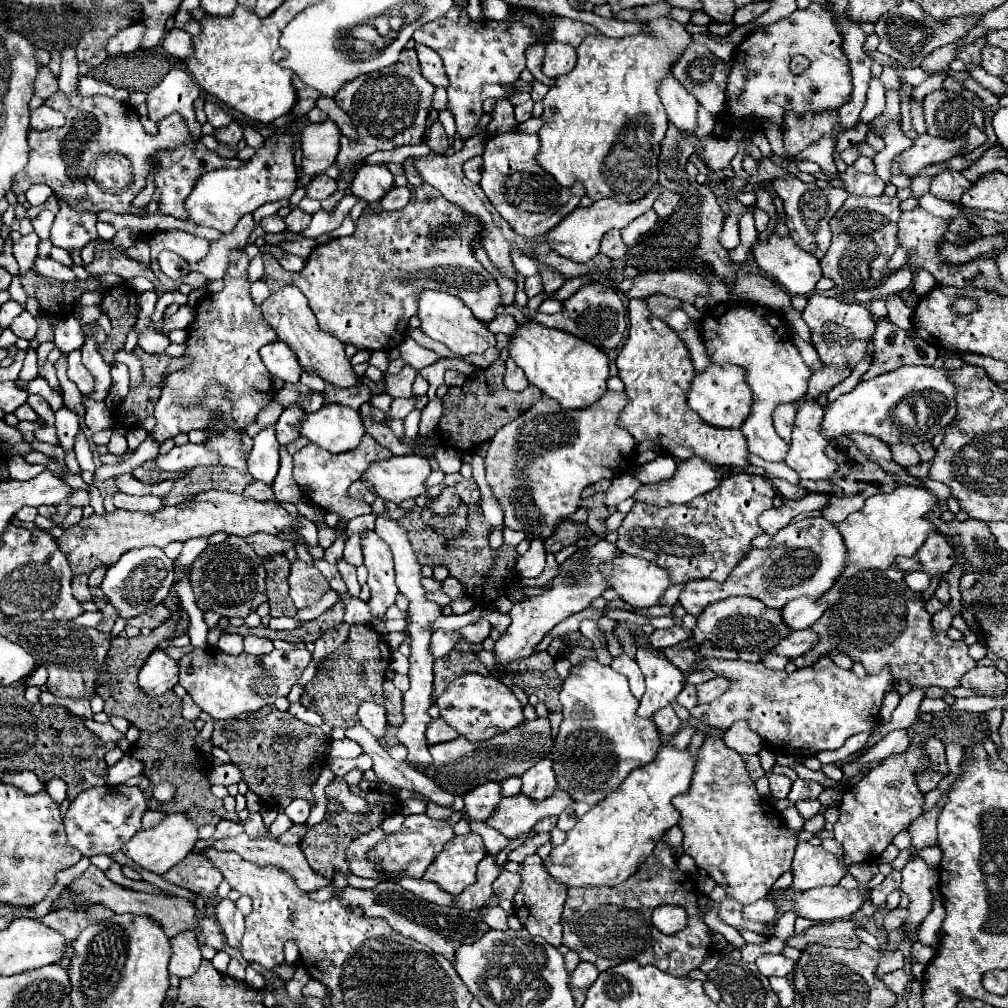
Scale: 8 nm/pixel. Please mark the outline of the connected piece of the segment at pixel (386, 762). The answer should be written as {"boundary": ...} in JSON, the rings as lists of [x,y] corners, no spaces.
{"boundary":[[[360,724],[348,728],[346,738],[358,742],[364,748],[364,752],[374,760],[374,772],[378,774],[380,780],[388,782],[394,788],[406,788],[412,792],[420,792],[426,796],[426,800],[432,800],[438,806],[446,806],[446,808],[452,806],[454,802],[452,794],[438,788],[432,778],[422,776],[420,772],[412,770],[406,762],[392,760],[390,754],[380,746],[380,742],[372,734],[368,734],[366,728],[360,728]]]}

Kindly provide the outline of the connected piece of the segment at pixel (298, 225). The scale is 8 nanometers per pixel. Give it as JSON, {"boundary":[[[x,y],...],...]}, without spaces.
{"boundary":[[[292,208],[292,212],[284,218],[286,228],[288,228],[290,232],[302,232],[302,230],[310,224],[310,220],[312,220],[312,214],[306,214],[306,212],[300,210],[300,208]]]}

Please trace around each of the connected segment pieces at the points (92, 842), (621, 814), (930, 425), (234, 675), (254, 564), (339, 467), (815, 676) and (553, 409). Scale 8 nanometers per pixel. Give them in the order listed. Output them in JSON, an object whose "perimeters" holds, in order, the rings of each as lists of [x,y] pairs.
{"perimeters":[[[[98,786],[80,792],[64,814],[68,842],[86,858],[118,852],[142,828],[146,810],[148,802],[138,786]]],[[[668,744],[662,746],[658,756],[650,764],[634,770],[616,792],[612,792],[606,800],[602,800],[590,812],[586,812],[576,822],[576,826],[566,834],[564,844],[552,848],[548,858],[542,860],[542,866],[546,868],[546,872],[556,882],[564,884],[566,888],[574,888],[574,886],[618,886],[624,880],[628,880],[630,876],[634,876],[638,872],[640,864],[652,854],[654,846],[664,836],[664,832],[678,824],[680,812],[672,806],[672,798],[688,792],[692,772],[694,772],[694,762],[696,762],[696,758],[692,758],[692,754],[688,750],[676,750]]],[[[902,366],[872,380],[860,382],[852,392],[838,396],[834,402],[828,402],[824,406],[820,432],[824,432],[828,440],[850,432],[862,432],[884,440],[888,446],[914,446],[920,442],[930,442],[956,416],[954,392],[956,386],[948,380],[944,368],[938,370],[932,366]]],[[[212,646],[194,648],[178,662],[180,664],[178,684],[186,688],[192,700],[214,720],[228,720],[244,712],[256,712],[266,704],[274,704],[276,698],[286,696],[310,660],[312,654],[306,648],[294,652],[272,650],[270,654],[264,656],[252,656],[246,652],[238,656],[228,656]]],[[[230,536],[226,542],[208,546],[190,566],[190,584],[196,604],[202,612],[214,610],[224,618],[246,618],[262,602],[266,602],[266,572],[262,558],[244,542],[244,538]]],[[[364,434],[364,440],[360,440],[360,444],[354,450],[348,450],[342,454],[332,454],[316,444],[306,444],[302,450],[298,450],[294,454],[294,480],[308,500],[318,504],[326,512],[342,514],[342,520],[350,520],[360,514],[370,514],[372,508],[370,508],[370,504],[366,504],[360,498],[350,498],[346,494],[348,486],[352,482],[356,482],[368,470],[370,462],[386,460],[390,456],[392,456],[392,452],[386,450],[384,446],[380,446],[370,434]]],[[[702,658],[700,662],[696,662],[696,666],[692,670],[696,670],[696,672],[712,670],[716,676],[724,676],[724,678],[732,680],[732,684],[720,698],[710,702],[708,706],[692,708],[690,716],[694,716],[702,724],[714,728],[716,732],[726,732],[736,720],[746,720],[748,726],[756,734],[760,734],[760,738],[764,740],[764,746],[768,750],[772,750],[776,754],[778,752],[790,754],[790,756],[814,756],[820,750],[838,750],[850,736],[866,732],[872,726],[876,726],[880,722],[878,712],[882,706],[882,698],[884,698],[886,690],[890,686],[894,686],[894,678],[888,668],[880,674],[858,678],[854,672],[838,668],[830,658],[818,660],[814,666],[808,666],[808,668],[798,668],[792,674],[788,674],[784,670],[770,670],[762,662],[750,664],[744,660],[724,660],[724,658]]],[[[608,390],[590,408],[568,410],[556,400],[542,396],[528,412],[506,424],[490,440],[490,450],[486,454],[486,480],[494,490],[494,496],[504,506],[504,526],[514,530],[524,530],[530,540],[548,538],[562,518],[578,510],[578,500],[582,488],[602,480],[628,474],[636,458],[636,440],[630,432],[622,430],[616,420],[620,410],[626,406],[624,392]]]]}

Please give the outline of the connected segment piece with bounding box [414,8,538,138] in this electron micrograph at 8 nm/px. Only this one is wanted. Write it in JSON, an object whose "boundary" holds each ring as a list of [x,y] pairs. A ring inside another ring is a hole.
{"boundary":[[[512,8],[506,20],[472,20],[468,14],[452,18],[440,16],[440,20],[428,22],[414,32],[416,44],[424,44],[436,50],[444,62],[448,84],[448,110],[456,120],[456,130],[462,138],[468,138],[482,116],[480,90],[484,84],[512,84],[524,70],[524,50],[538,42],[532,28],[522,22],[522,14],[532,10]]]}

